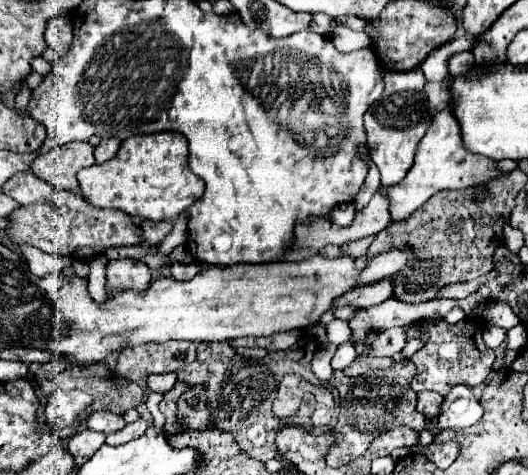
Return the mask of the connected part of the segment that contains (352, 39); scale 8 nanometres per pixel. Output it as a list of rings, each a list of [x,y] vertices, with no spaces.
[[[338,25],[332,33],[332,43],[338,51],[342,53],[350,53],[356,49],[364,49],[368,47],[368,35],[364,35],[362,31],[352,31],[344,25]]]

